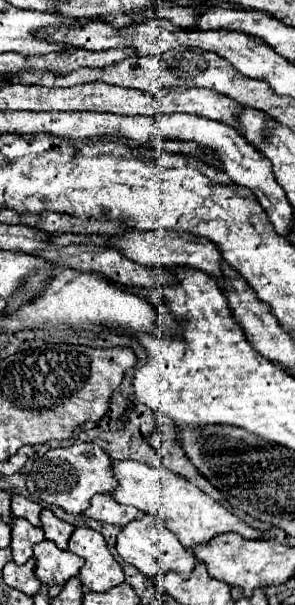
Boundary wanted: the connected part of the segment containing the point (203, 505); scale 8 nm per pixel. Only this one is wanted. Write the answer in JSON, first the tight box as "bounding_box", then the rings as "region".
{"bounding_box":[112,460,260,548],"region":[[[122,460],[112,464],[114,478],[118,480],[116,490],[112,492],[112,498],[120,504],[130,504],[138,508],[144,514],[154,516],[160,524],[164,524],[170,532],[176,534],[176,538],[186,546],[192,548],[200,542],[208,542],[218,534],[224,532],[236,532],[244,538],[260,538],[260,532],[238,520],[234,514],[230,514],[222,504],[212,500],[208,494],[192,486],[192,482],[176,476],[174,472],[162,468],[150,468],[148,464],[136,462],[136,460]]]}

